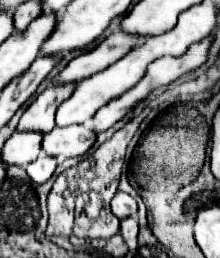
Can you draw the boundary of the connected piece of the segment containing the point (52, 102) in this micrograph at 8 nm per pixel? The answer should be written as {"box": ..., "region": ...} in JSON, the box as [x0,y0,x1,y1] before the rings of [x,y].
{"box":[17,85,75,131],"region":[[[51,85],[41,95],[33,99],[33,103],[23,113],[17,129],[19,131],[51,131],[55,127],[55,109],[71,97],[75,85]]]}

